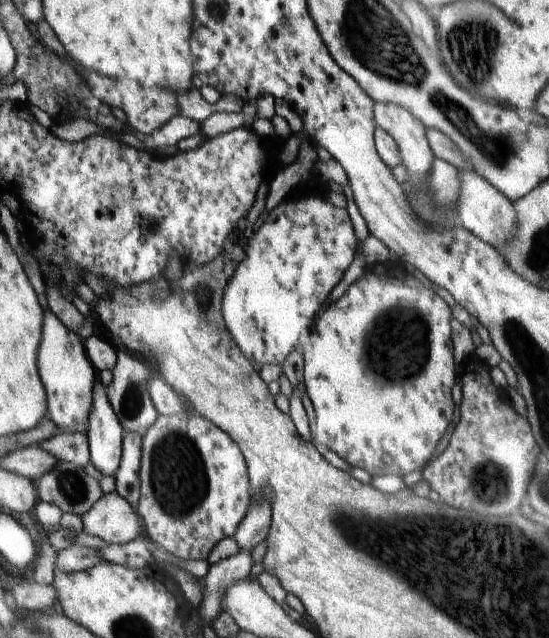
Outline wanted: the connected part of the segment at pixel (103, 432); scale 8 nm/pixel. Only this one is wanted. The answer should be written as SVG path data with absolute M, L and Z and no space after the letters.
M98 380L92 394L92 410L88 414L88 437L91 462L103 476L115 476L122 456L125 430L110 406L106 387Z

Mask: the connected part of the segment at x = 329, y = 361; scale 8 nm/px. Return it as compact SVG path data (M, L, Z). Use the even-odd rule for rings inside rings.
M392 262L366 268L364 274L353 282L338 300L326 303L316 320L313 321L299 348L303 352L304 386L308 390L306 394L314 404L316 424L320 426L320 430L324 430L330 436L330 442L332 442L330 450L334 450L348 464L364 468L372 476L382 476L382 474L404 476L409 472L414 472L414 470L422 470L432 457L442 449L453 425L450 424L455 407L454 400L452 400L452 386L454 386L454 380L458 376L454 369L450 320L452 320L451 307L436 292L428 286L424 286L416 278L412 278L410 274L408 274L408 278L402 278L402 268L392 264Z

